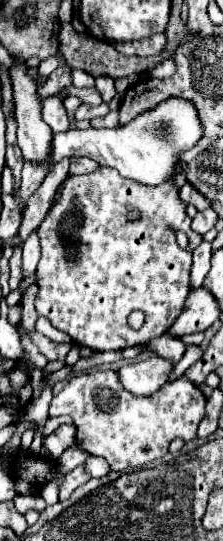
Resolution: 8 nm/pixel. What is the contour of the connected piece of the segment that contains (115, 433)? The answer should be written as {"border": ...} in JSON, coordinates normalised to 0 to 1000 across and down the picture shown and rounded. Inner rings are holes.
{"border":[[[444,684],[318,699],[283,713],[283,721],[238,732],[220,769],[274,769],[274,765],[309,765],[327,773],[327,784],[345,787],[345,821],[372,832],[390,832],[417,843],[471,847],[498,869],[552,872],[570,865],[623,865],[704,847],[731,847],[758,835],[758,817],[785,810],[821,810],[830,817],[874,813],[892,776],[919,769],[919,732],[865,706],[830,702],[830,695],[767,710],[740,710],[686,732],[587,732],[578,725],[561,725],[561,717],[543,717],[516,688]]]}

